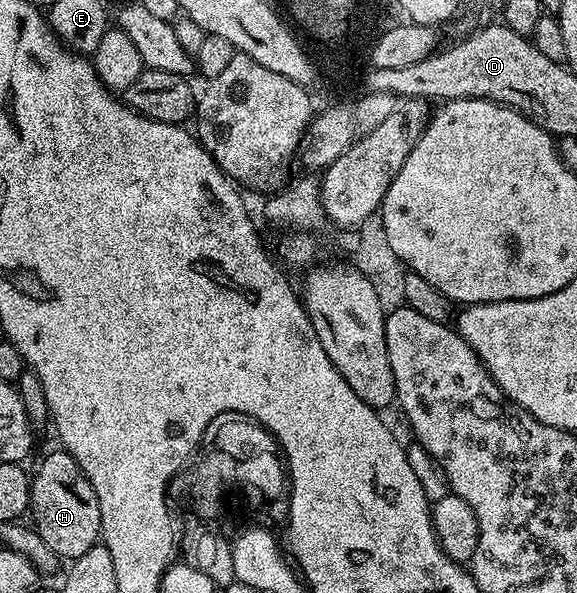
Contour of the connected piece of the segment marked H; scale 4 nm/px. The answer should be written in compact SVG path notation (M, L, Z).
M56 448L39 466L39 471L33 474L31 483L31 504L29 518L32 518L33 529L39 534L41 540L63 560L74 560L85 556L89 548L100 545L103 525L101 524L101 508L97 500L97 492L93 492L93 484L81 472L77 460L69 456L66 450Z

